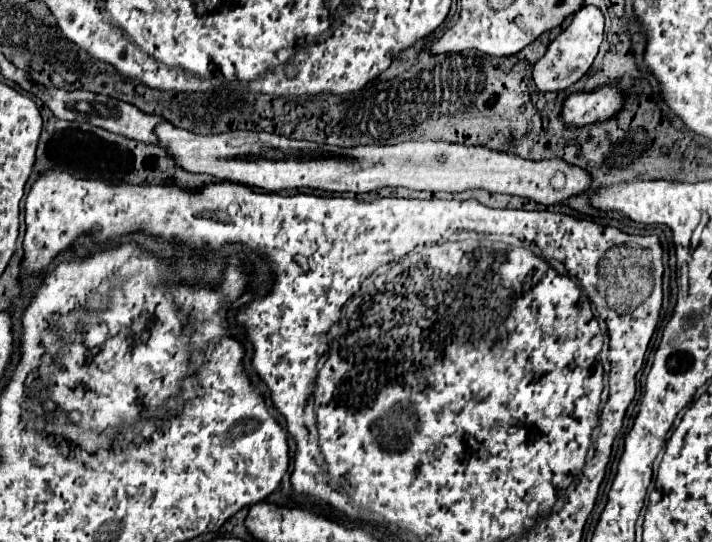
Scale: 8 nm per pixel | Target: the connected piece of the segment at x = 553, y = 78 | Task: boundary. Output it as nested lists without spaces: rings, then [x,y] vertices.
[[[582,6],[582,10],[574,14],[570,26],[550,42],[546,54],[534,64],[532,76],[536,86],[542,92],[552,92],[552,90],[566,90],[572,84],[576,84],[592,66],[598,48],[602,44],[602,32],[604,32],[602,12],[596,6]]]

